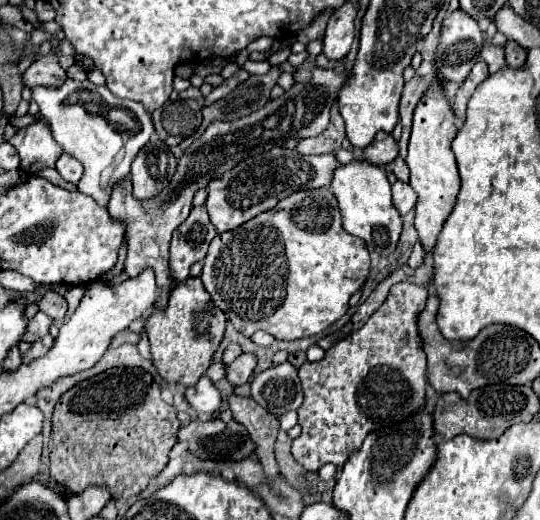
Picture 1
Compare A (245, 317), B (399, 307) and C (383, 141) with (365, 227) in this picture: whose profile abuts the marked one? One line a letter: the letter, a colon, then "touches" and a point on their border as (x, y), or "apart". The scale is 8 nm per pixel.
A: touches (341, 222)
B: apart
C: touches (371, 161)

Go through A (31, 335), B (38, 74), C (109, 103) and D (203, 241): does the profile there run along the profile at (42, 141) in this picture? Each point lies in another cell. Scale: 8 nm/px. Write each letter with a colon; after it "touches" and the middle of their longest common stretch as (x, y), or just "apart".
A: apart
B: apart
C: touches (52, 135)
D: apart

